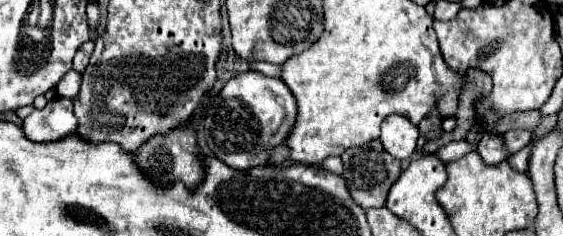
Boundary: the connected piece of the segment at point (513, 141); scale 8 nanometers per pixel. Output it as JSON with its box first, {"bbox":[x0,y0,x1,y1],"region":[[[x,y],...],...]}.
{"bbox":[503,130,531,154],"region":[[[509,130],[509,132],[503,134],[505,148],[507,148],[507,152],[511,152],[511,154],[519,152],[529,140],[531,140],[531,134],[529,134],[529,132],[523,132],[523,130]]]}

